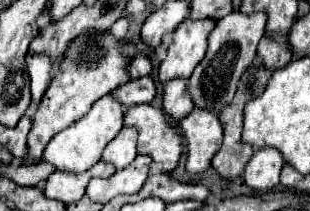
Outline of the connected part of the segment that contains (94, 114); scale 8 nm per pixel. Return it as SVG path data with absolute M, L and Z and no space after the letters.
M113 95L101 97L99 101L93 103L91 111L83 119L75 121L71 127L63 129L61 133L57 133L49 141L49 145L43 151L43 161L51 163L51 165L55 165L57 169L63 169L63 171L77 171L77 173L81 173L81 171L91 169L101 159L101 153L103 153L105 145L123 127L123 113L125 113L125 107Z

